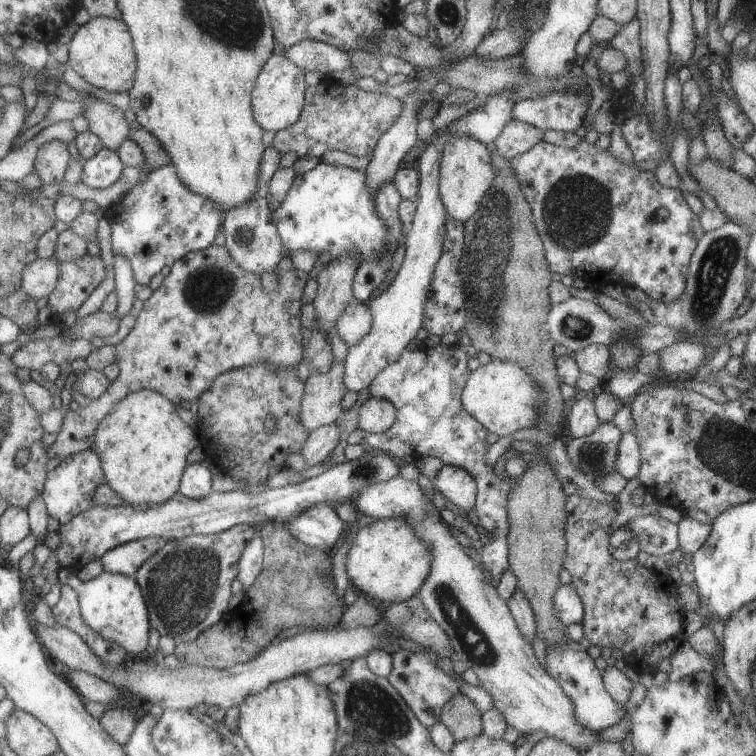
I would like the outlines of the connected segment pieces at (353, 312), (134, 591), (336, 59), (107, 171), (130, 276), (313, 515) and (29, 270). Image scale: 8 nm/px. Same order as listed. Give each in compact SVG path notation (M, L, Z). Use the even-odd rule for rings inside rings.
M355 300L340 314L335 327L340 338L348 344L349 348L352 348L360 342L360 339L368 336L372 324L373 316L368 302Z
M60 567L57 573L62 585L76 590L82 618L94 632L110 642L116 642L128 653L140 654L146 650L151 624L148 606L135 577L104 571L100 576L82 582L78 575L66 568Z
M308 39L286 47L284 56L307 71L318 71L328 75L352 69L351 52L346 52L322 41Z
M103 147L96 156L83 163L82 182L90 188L102 190L112 186L122 176L124 168L119 154Z
M116 254L114 260L115 288L113 291L118 296L118 308L113 313L117 318L122 319L132 310L132 303L137 298L136 293L139 286L134 280L134 271L128 258L122 254Z
M314 504L286 524L294 538L327 553L339 546L349 529L328 504Z
M56 257L38 258L24 267L20 290L34 300L48 297L56 288L58 276L60 276L60 268Z

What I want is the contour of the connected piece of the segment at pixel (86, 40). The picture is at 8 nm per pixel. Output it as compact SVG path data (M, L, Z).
M100 17L79 26L69 42L68 64L86 82L108 92L129 92L135 81L138 59L132 35L122 19Z

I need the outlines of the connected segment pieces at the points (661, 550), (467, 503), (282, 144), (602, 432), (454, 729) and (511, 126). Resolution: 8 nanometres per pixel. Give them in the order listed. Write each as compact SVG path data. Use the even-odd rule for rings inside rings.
M661 515L635 517L627 522L630 532L640 544L640 550L654 556L665 556L679 548L678 524Z
M444 465L433 480L433 487L448 498L458 511L468 513L475 506L477 484L467 470Z
M320 82L318 85L309 85L306 89L305 105L301 117L292 126L275 133L272 147L276 148L281 156L294 152L299 158L304 156L321 158L328 150L348 152L352 157L366 156L374 152L380 136L390 130L390 126L400 118L400 114L402 114L402 100L386 96L380 92L378 94L364 92L354 84L326 86Z
M601 422L592 434L568 442L568 458L591 481L595 477L612 474L617 470L616 454L622 435L623 432L613 422Z
M458 693L444 703L440 722L450 729L455 741L476 738L483 734L483 714L466 695Z
M512 119L498 136L494 147L504 158L514 158L530 150L545 137L545 132L527 122Z

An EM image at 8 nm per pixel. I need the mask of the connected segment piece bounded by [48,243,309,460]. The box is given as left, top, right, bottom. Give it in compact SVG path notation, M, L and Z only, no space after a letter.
M216 243L204 250L185 254L174 262L160 287L143 302L134 327L124 340L115 346L119 364L116 380L111 382L100 398L91 400L76 411L65 411L62 430L57 434L56 441L48 447L50 459L58 456L60 460L64 460L77 452L92 449L100 422L113 409L115 403L132 392L150 389L177 405L185 400L190 402L199 398L200 394L212 386L216 376L232 369L252 366L256 362L266 362L278 368L297 367L304 352L302 293L308 280L308 271L294 268L290 271L278 268L262 274L248 272L232 260L226 246Z

